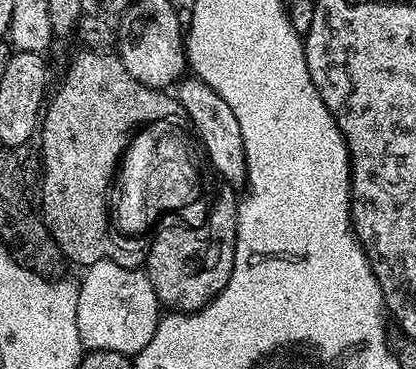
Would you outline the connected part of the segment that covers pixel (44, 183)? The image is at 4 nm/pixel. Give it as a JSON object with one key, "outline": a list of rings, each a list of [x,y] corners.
{"outline":[[[84,48],[80,51],[81,54],[69,64],[56,95],[47,99],[39,119],[38,140],[40,138],[40,158],[44,161],[44,175],[40,178],[38,210],[46,228],[54,236],[58,248],[62,248],[69,263],[77,262],[80,268],[87,268],[98,260],[111,258],[126,268],[137,268],[142,262],[141,255],[139,258],[134,251],[123,250],[116,243],[117,235],[110,225],[110,198],[104,193],[107,190],[109,193],[120,158],[133,134],[150,122],[183,123],[184,109],[175,93],[134,80],[134,76],[126,72],[126,64],[122,64],[119,54],[107,49]]]}

